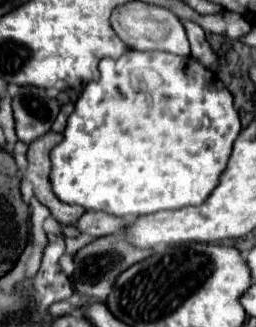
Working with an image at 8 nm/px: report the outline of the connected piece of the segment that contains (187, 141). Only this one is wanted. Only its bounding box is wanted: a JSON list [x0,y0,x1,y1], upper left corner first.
[50,52,240,218]

